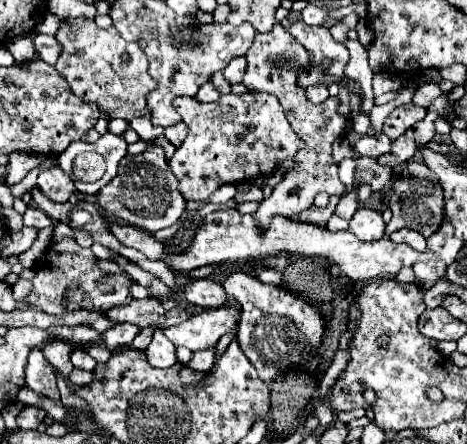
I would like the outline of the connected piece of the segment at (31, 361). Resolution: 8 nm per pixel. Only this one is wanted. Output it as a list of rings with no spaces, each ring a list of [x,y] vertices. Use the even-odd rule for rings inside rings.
[[[40,349],[30,351],[26,365],[26,385],[50,399],[60,399],[58,387],[54,383],[54,367],[44,359]]]

